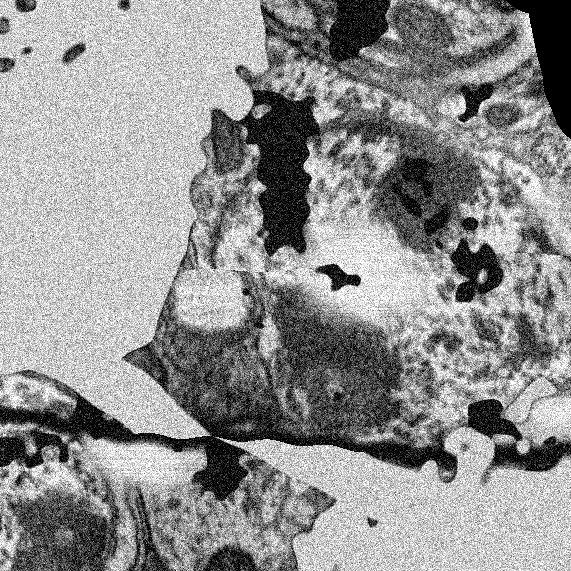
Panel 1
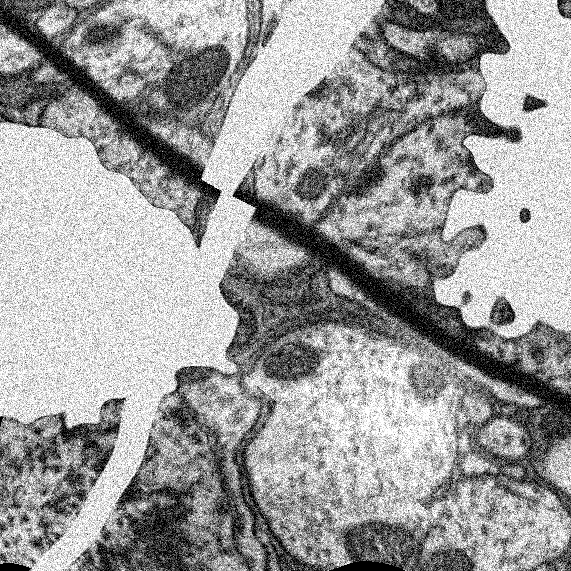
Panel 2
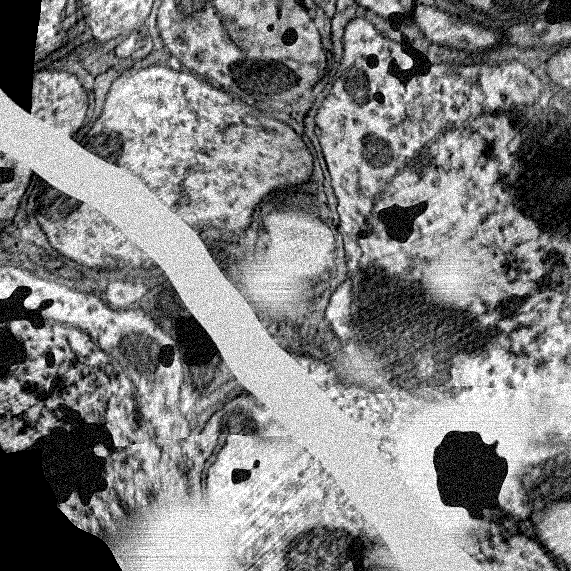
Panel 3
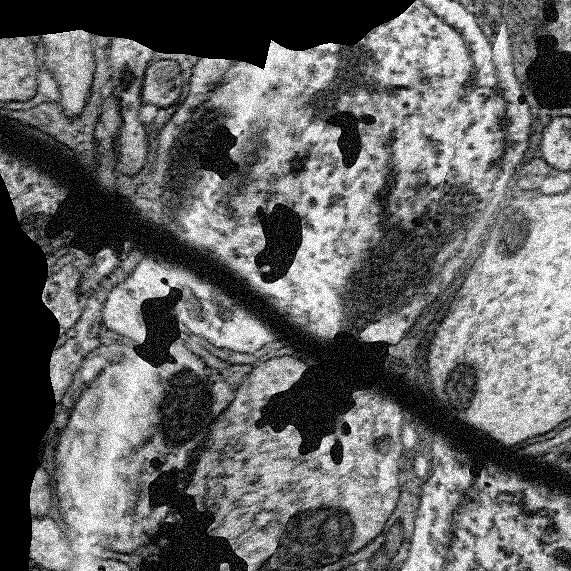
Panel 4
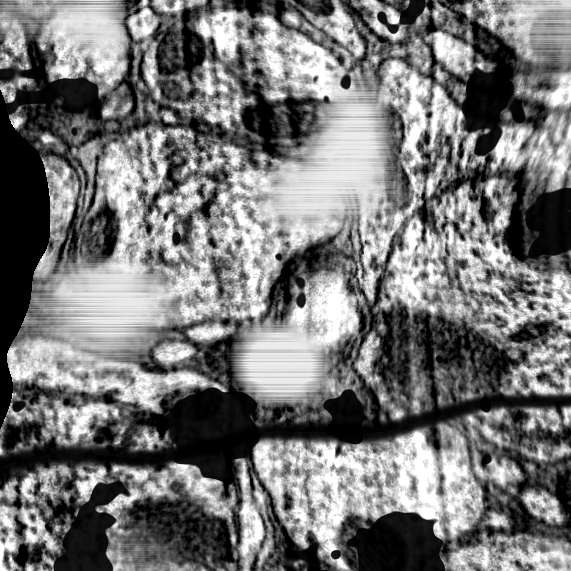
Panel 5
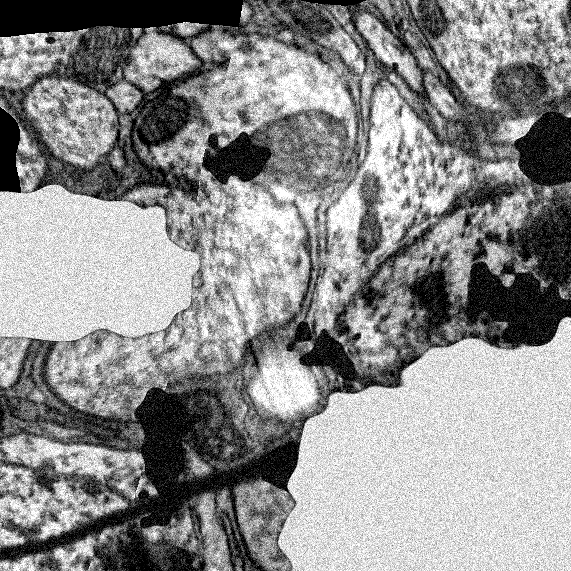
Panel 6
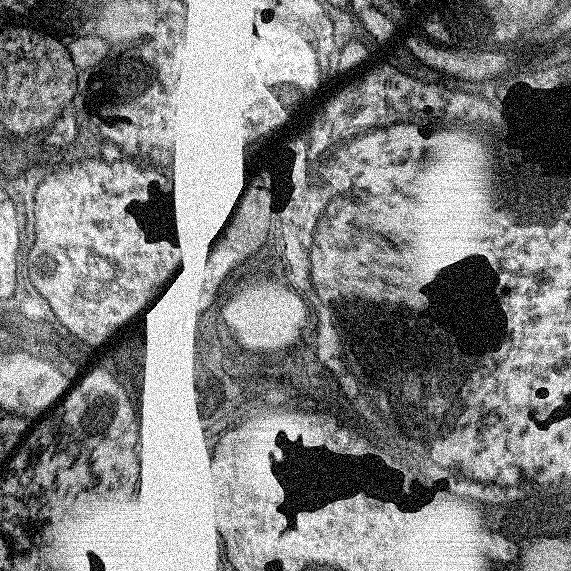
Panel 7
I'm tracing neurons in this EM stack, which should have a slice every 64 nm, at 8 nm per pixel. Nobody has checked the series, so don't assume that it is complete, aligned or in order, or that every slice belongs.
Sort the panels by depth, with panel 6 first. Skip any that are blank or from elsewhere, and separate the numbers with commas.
6, 1, 7, 5, 3, 2, 4

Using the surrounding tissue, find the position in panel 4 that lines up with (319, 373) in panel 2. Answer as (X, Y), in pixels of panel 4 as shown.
(478, 359)

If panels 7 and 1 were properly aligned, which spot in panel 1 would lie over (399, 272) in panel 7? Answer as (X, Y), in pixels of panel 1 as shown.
(289, 258)

